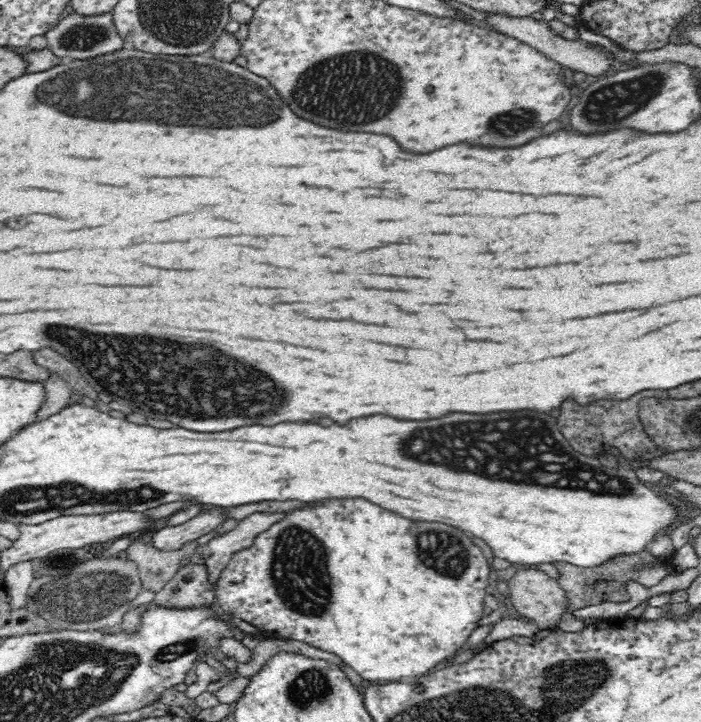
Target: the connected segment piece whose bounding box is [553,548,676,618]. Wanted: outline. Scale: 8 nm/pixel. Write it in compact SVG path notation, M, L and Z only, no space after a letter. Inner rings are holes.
M645 548L636 554L616 555L593 567L572 566L566 561L556 561L553 564L558 571L558 578L555 581L564 591L566 601L565 611L561 614L562 618L572 616L575 610L588 606L598 606L602 602L613 602L614 604L628 602L630 600L630 595L626 592L628 580L635 580L644 586L654 586L660 580L664 580L668 573L676 572L669 563L658 563L657 559L660 557L654 556L649 548Z

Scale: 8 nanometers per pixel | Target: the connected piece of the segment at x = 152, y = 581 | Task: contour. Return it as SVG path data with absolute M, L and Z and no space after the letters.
M196 541L187 542L180 551L155 551L142 542L137 542L133 550L139 572L142 590L160 592L177 571L178 562L183 556L192 556L196 549Z

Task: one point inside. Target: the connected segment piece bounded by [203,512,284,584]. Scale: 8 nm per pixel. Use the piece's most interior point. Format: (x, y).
(220, 548)

